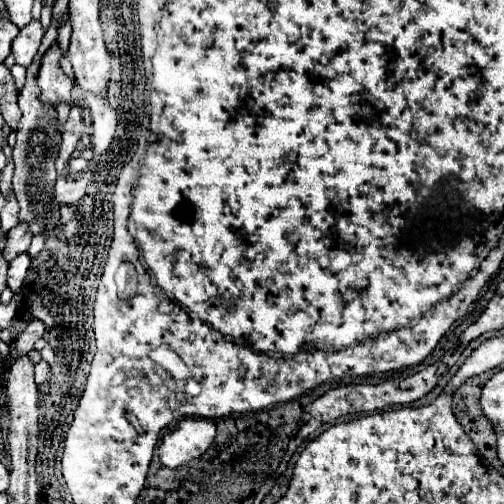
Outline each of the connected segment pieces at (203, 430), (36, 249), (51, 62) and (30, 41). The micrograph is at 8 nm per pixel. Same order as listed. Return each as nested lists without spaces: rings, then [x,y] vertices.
[[[184,418],[178,426],[162,438],[158,448],[160,462],[166,468],[176,468],[202,456],[214,442],[216,426],[204,418]]]
[[[45,232],[33,237],[31,245],[27,251],[31,260],[34,259],[44,249],[46,238],[48,238],[48,236],[46,236]]]
[[[56,42],[56,44],[52,44],[52,46],[48,48],[48,52],[46,52],[44,58],[42,58],[42,66],[40,66],[40,72],[38,72],[38,86],[40,86],[40,90],[42,90],[42,102],[44,102],[44,104],[56,106],[60,100],[70,100],[70,90],[72,90],[72,86],[74,86],[74,80],[68,78],[68,76],[62,72],[62,68],[60,68],[62,56],[64,56],[64,52],[60,50],[60,46],[58,46],[58,42]]]
[[[32,20],[26,28],[22,28],[18,32],[18,36],[14,38],[14,44],[12,44],[12,52],[16,56],[16,64],[22,64],[22,66],[30,66],[34,54],[38,52],[40,48],[40,40],[44,36],[44,28],[40,24],[40,20]]]

